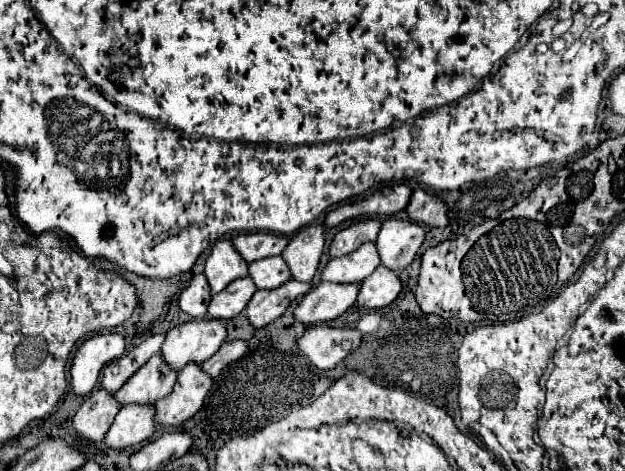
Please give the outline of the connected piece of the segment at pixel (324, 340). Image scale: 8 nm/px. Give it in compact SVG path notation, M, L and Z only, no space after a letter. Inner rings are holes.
M329 325L309 327L299 339L299 349L311 359L313 365L335 367L361 343L361 331L357 329L337 329Z

